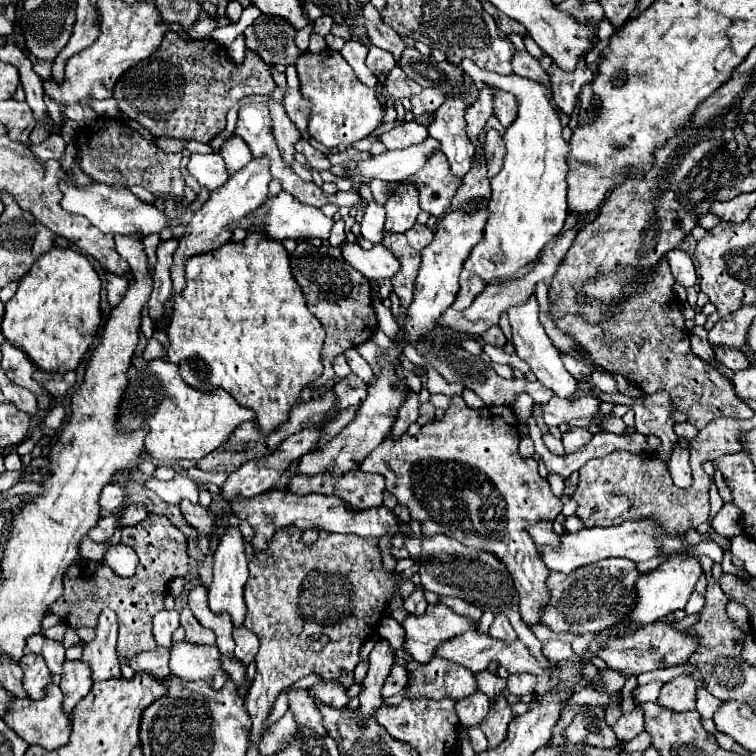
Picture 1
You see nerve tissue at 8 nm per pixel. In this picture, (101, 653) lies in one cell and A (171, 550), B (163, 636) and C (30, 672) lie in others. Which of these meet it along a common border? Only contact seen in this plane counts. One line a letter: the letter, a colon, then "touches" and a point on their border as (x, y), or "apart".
A: touches (117, 628)
B: apart
C: apart

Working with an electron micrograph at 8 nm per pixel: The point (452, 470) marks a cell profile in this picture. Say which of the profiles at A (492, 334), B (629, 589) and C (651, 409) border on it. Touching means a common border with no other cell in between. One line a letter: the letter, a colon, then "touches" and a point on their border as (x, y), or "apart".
A: apart
B: touches (547, 595)
C: apart

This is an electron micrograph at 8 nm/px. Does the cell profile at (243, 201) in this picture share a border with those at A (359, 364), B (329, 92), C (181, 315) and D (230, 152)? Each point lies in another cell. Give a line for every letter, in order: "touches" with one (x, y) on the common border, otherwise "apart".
A: apart
B: apart
C: touches (184, 270)
D: touches (240, 168)

